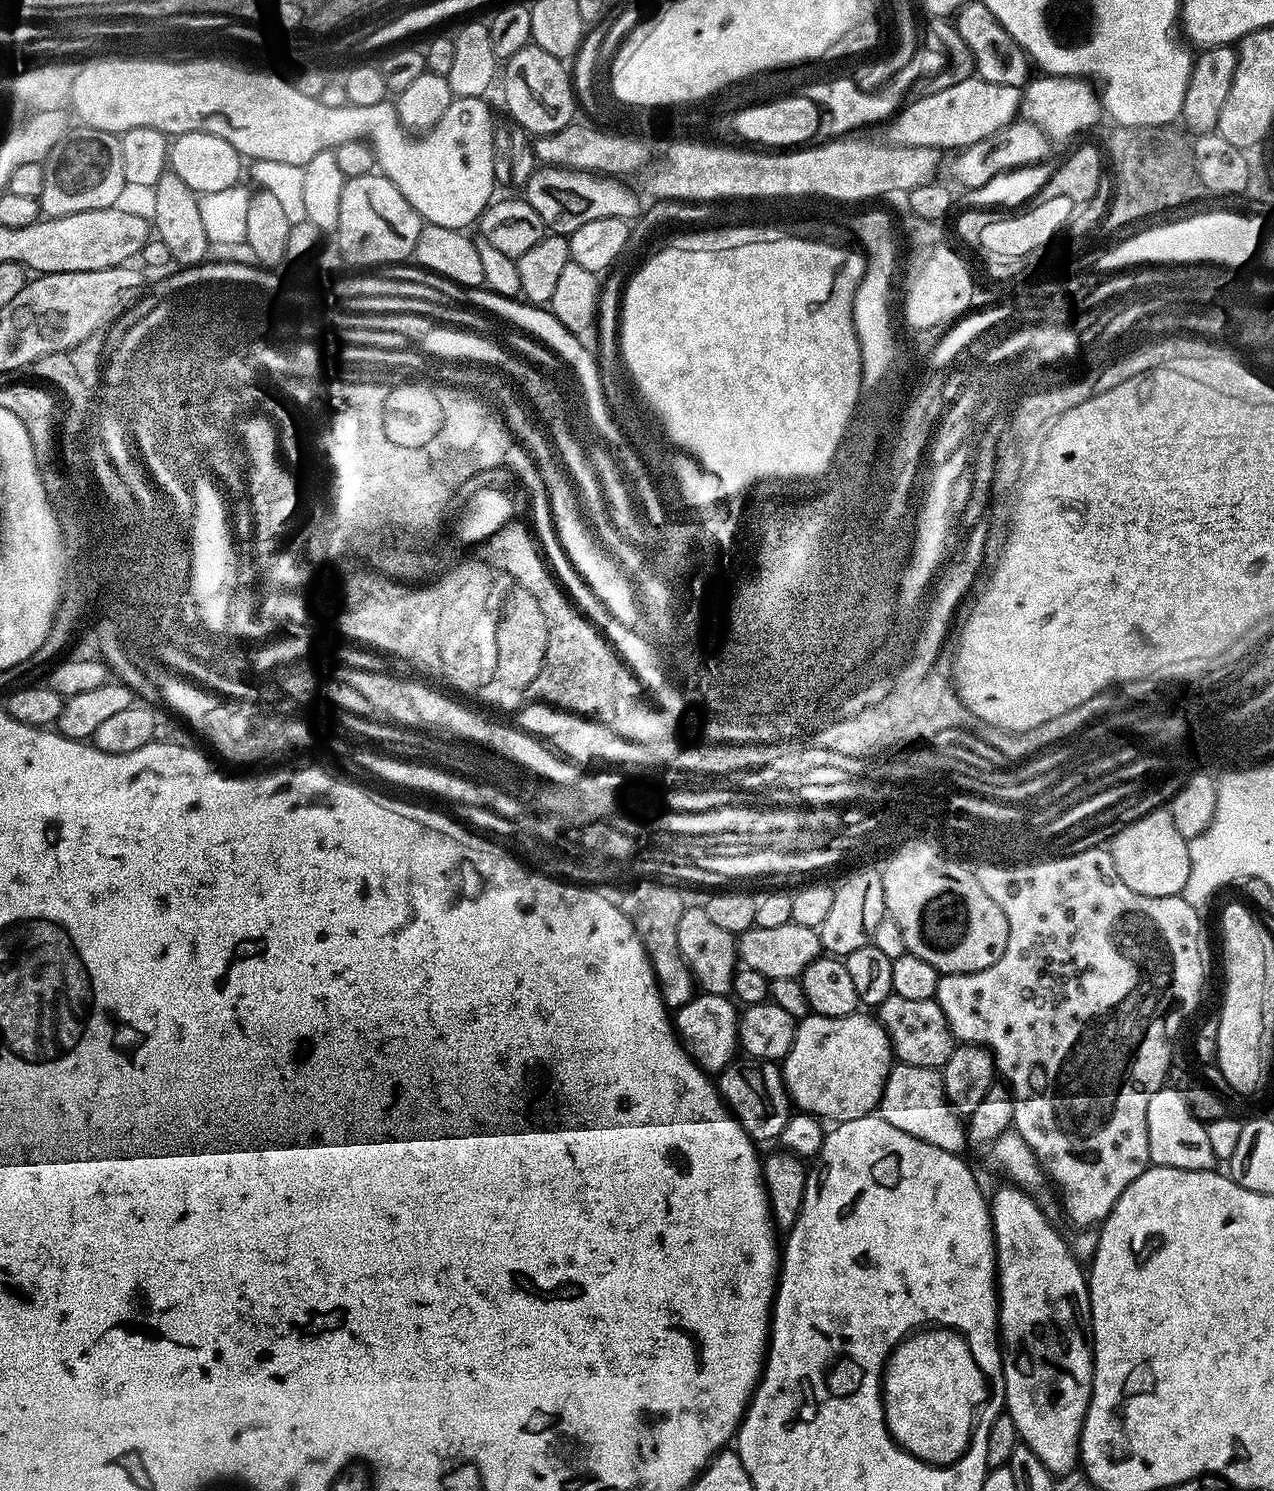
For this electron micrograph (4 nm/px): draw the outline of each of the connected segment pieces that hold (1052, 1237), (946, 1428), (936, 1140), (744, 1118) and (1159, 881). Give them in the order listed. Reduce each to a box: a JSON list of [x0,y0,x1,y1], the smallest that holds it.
[[990,1186,1092,1474],[882,1326,974,1466],[878,1063,965,1154],[718,1059,794,1142],[1110,806,1190,898]]

